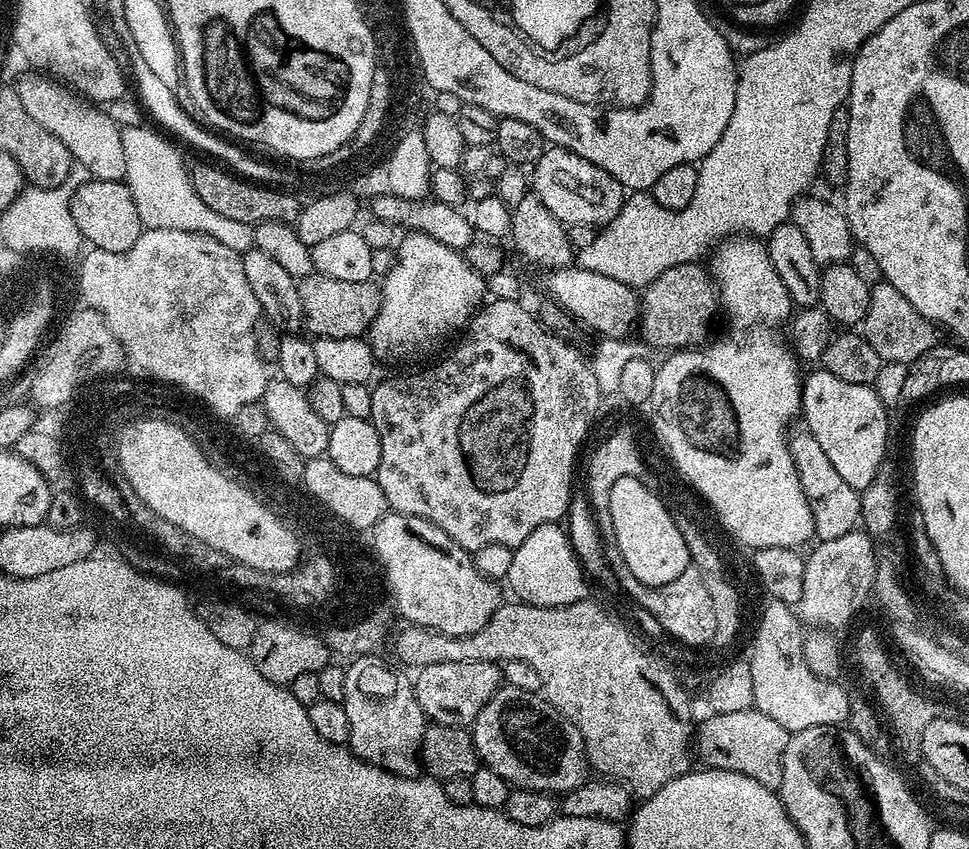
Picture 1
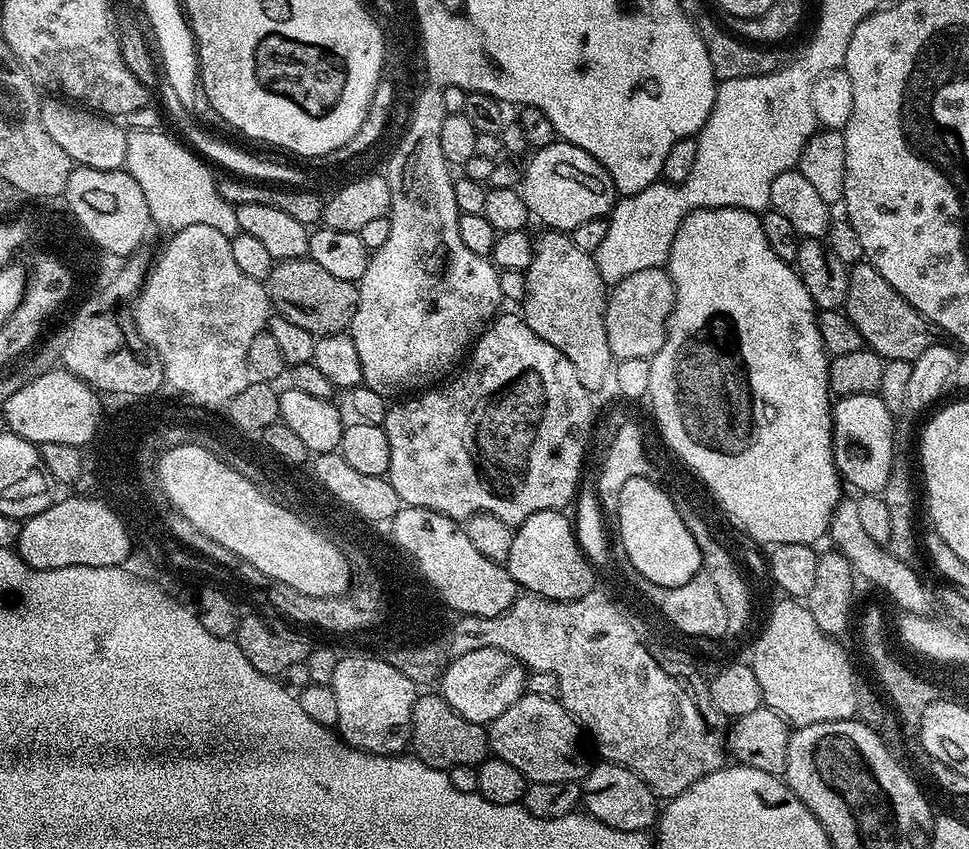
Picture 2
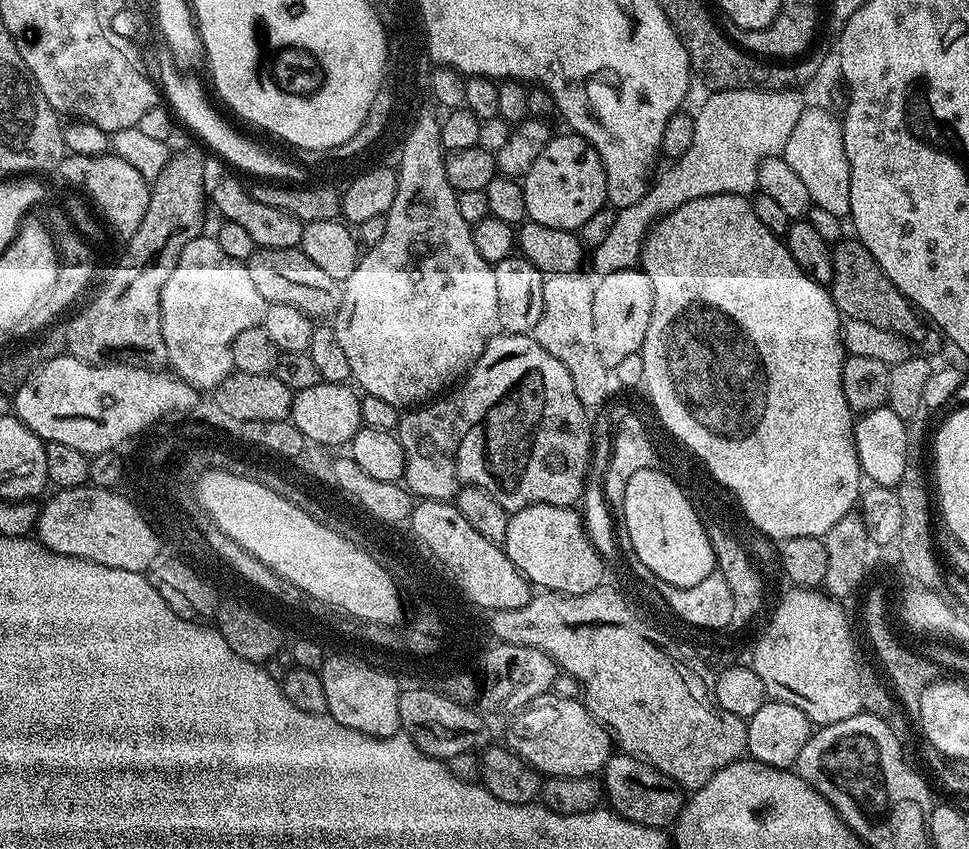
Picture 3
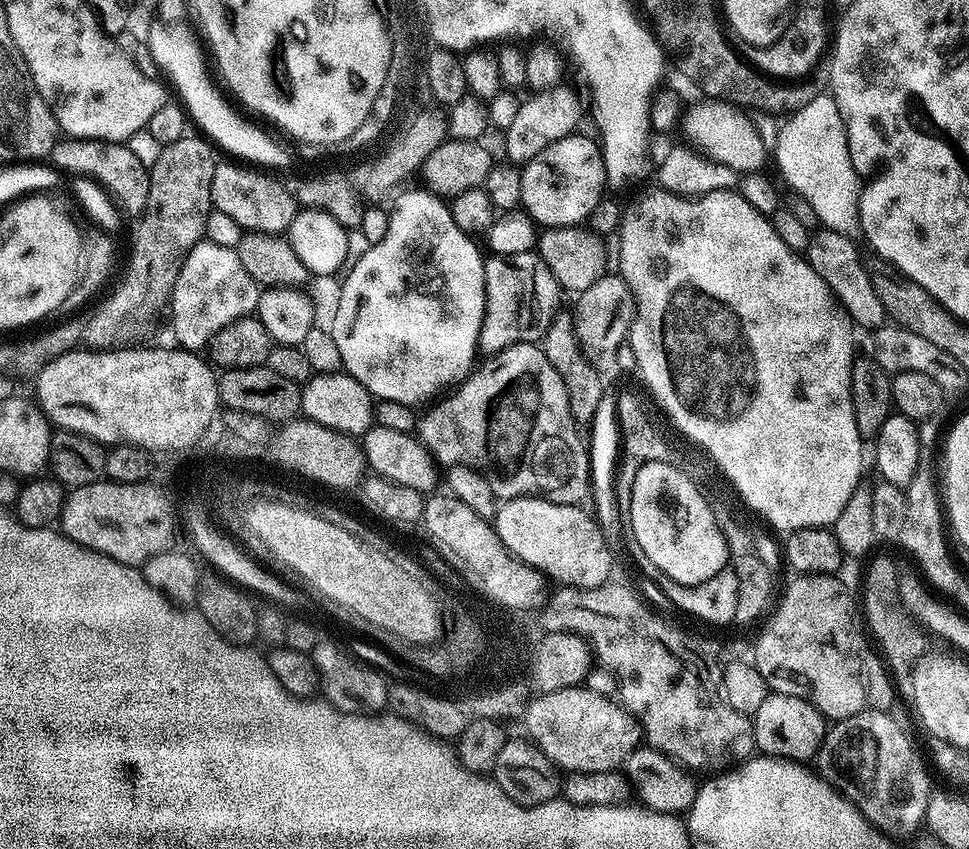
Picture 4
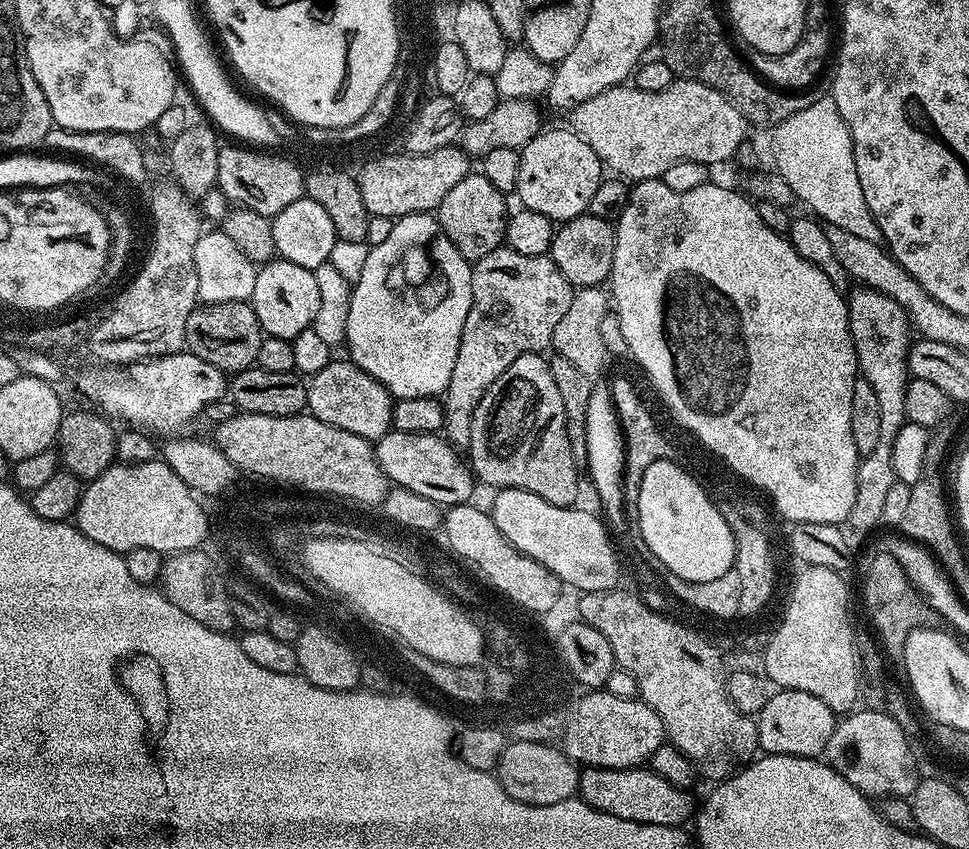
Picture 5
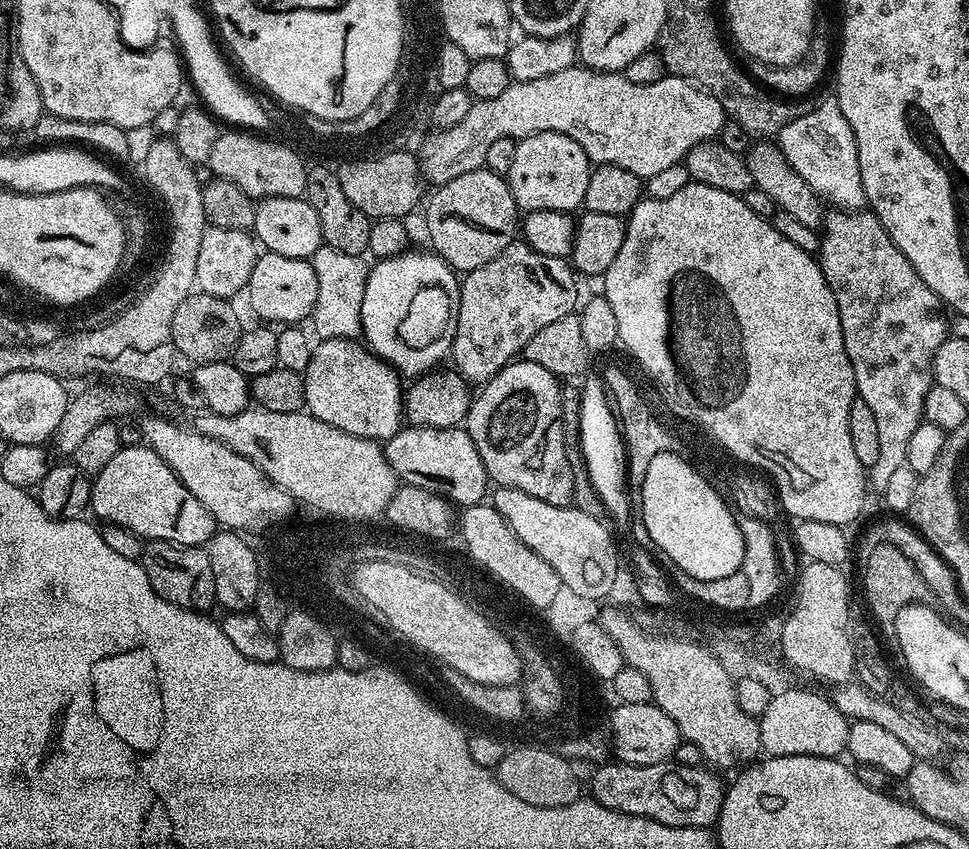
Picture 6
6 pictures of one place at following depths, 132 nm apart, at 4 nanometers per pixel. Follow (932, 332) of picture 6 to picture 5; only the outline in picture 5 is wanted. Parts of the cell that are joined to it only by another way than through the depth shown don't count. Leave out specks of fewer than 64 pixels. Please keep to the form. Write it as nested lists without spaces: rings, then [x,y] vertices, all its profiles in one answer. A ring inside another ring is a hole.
[[[865,286],[857,287],[856,290],[857,292],[853,296],[849,295],[847,297],[848,325],[850,326],[850,334],[852,335],[854,350],[856,351],[859,375],[866,382],[870,382],[870,386],[874,386],[874,395],[878,397],[878,411],[882,413],[878,417],[882,421],[882,438],[878,438],[878,446],[874,446],[874,450],[870,450],[870,454],[857,463],[854,506],[850,506],[850,514],[846,514],[846,518],[839,525],[842,530],[842,539],[846,541],[846,546],[850,546],[853,550],[859,549],[859,544],[876,527],[881,527],[882,509],[886,502],[888,491],[890,491],[890,486],[894,486],[894,482],[897,480],[894,474],[892,447],[894,446],[894,438],[898,434],[898,430],[906,422],[906,390],[908,389],[908,381],[910,379],[908,371],[908,349],[910,347],[908,332],[910,333],[910,321],[907,314],[902,310],[902,306],[898,306],[898,302],[894,302],[894,298],[886,298],[886,294],[876,292],[874,289]]]

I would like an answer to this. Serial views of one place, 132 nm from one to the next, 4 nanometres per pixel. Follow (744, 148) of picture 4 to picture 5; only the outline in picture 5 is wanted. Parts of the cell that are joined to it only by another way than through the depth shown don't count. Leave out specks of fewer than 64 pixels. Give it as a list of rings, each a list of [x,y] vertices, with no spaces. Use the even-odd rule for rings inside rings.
[[[679,78],[673,79],[672,85],[661,92],[644,92],[635,86],[607,88],[593,100],[577,104],[571,109],[570,116],[572,131],[583,136],[584,141],[594,150],[594,154],[598,154],[600,161],[607,167],[609,164],[616,171],[613,173],[632,182],[663,178],[670,166],[680,164],[684,160],[695,160],[697,164],[705,166],[732,160],[750,131],[750,125],[744,115],[721,92],[697,80]]]

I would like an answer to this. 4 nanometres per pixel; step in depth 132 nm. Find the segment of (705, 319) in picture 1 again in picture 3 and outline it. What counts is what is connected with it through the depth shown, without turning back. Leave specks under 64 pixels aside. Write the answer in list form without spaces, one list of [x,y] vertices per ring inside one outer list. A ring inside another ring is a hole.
[[[639,267],[618,270],[595,281],[593,290],[594,338],[598,351],[609,370],[614,370],[626,354],[639,352],[644,346],[646,330],[650,330],[650,314],[654,310],[654,286]]]

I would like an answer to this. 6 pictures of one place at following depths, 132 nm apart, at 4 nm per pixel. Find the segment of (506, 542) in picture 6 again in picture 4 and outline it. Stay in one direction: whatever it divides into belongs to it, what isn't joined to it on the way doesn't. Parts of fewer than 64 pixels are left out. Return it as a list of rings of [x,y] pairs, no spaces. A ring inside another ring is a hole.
[[[429,495],[424,502],[428,525],[432,528],[433,535],[441,539],[446,546],[453,548],[461,559],[465,559],[473,567],[477,575],[485,580],[485,588],[488,588],[497,600],[517,606],[524,614],[530,614],[535,608],[536,611],[543,609],[550,592],[544,573],[512,554],[502,542],[502,538],[498,538],[495,523],[489,517],[479,516],[456,496],[440,495]]]

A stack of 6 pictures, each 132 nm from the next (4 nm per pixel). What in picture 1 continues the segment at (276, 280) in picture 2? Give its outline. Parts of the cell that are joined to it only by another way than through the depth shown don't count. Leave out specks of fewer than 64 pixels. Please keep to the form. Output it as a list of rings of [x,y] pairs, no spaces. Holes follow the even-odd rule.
[[[321,272],[303,277],[297,283],[301,299],[303,327],[313,337],[354,338],[363,337],[371,328],[380,309],[380,288],[369,282],[342,282],[338,278],[326,278]]]

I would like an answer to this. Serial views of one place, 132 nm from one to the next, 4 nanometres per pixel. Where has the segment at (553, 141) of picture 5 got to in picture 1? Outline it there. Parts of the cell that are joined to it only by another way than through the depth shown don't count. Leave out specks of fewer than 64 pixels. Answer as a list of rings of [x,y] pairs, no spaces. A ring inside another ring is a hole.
[[[545,147],[542,158],[530,172],[530,188],[534,196],[550,210],[550,214],[565,226],[569,224],[590,224],[603,226],[622,210],[626,190],[606,170],[594,166],[586,158],[574,154],[568,148]]]

